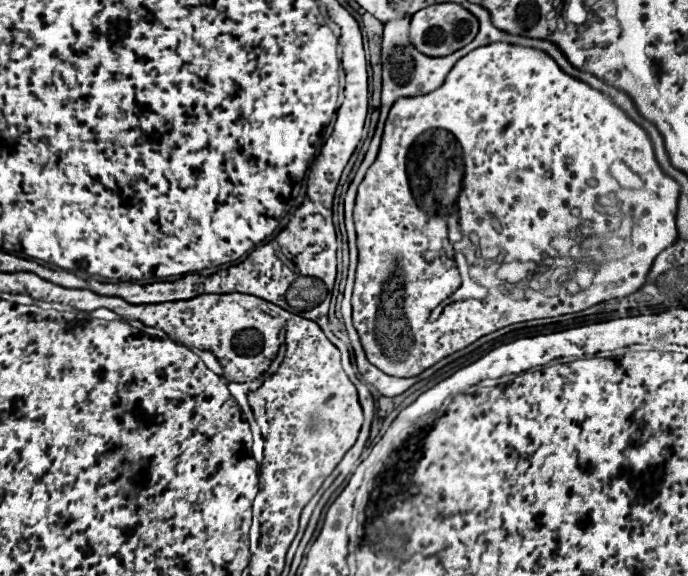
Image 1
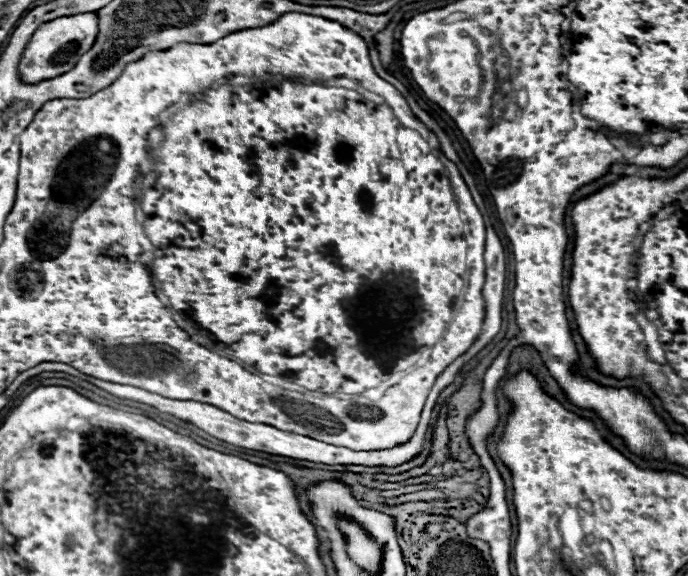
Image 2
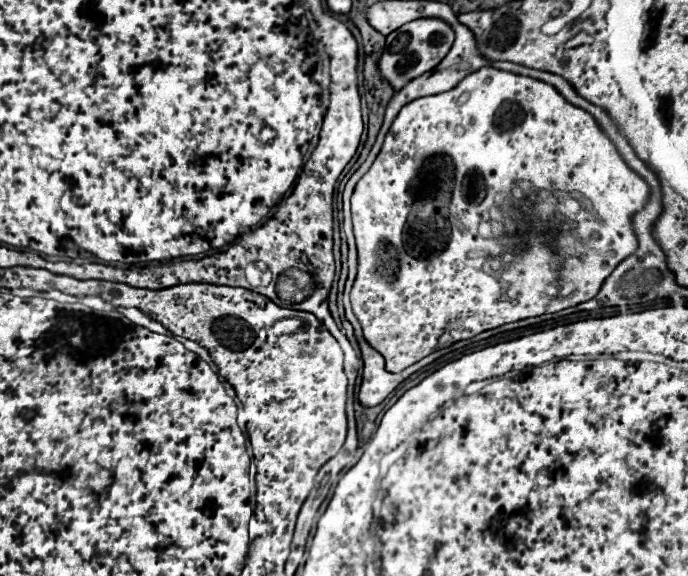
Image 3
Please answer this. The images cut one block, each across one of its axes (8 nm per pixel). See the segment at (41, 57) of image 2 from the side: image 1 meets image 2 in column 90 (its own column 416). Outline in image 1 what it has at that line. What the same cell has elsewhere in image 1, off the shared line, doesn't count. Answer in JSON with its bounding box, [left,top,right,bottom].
[410,2,480,56]

